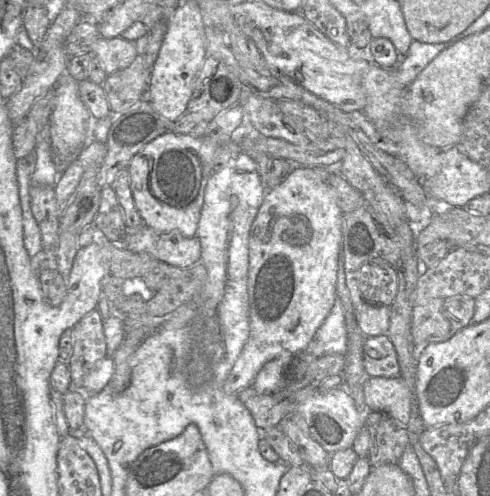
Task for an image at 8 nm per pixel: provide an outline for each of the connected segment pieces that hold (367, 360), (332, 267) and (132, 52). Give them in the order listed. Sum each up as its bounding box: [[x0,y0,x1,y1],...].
[[363,334,401,376],[223,166,344,394],[90,37,137,75]]

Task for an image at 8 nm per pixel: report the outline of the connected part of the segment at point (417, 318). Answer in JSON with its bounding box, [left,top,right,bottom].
[411,298,449,359]

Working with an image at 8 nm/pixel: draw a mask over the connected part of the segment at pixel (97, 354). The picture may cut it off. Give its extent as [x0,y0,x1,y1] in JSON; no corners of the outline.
[68,309,108,391]

